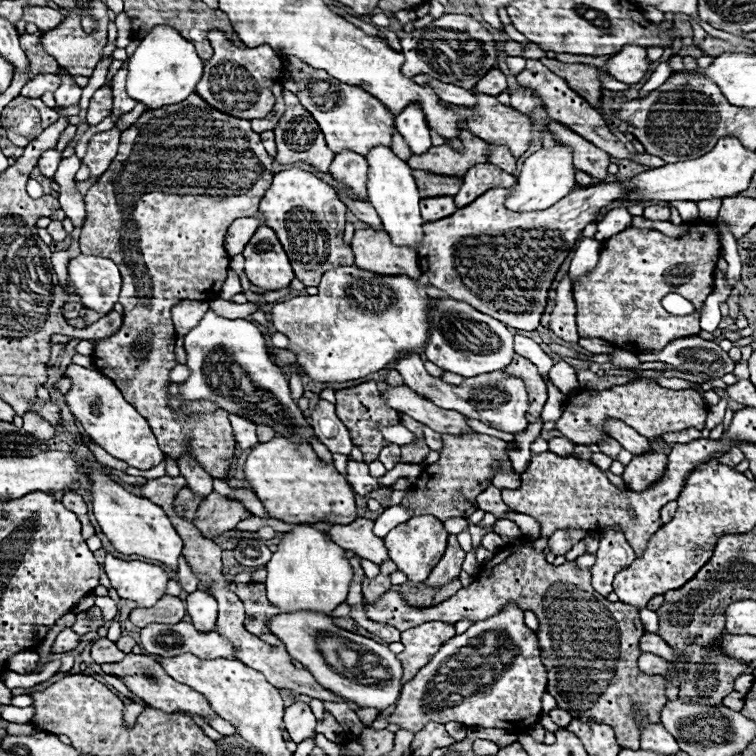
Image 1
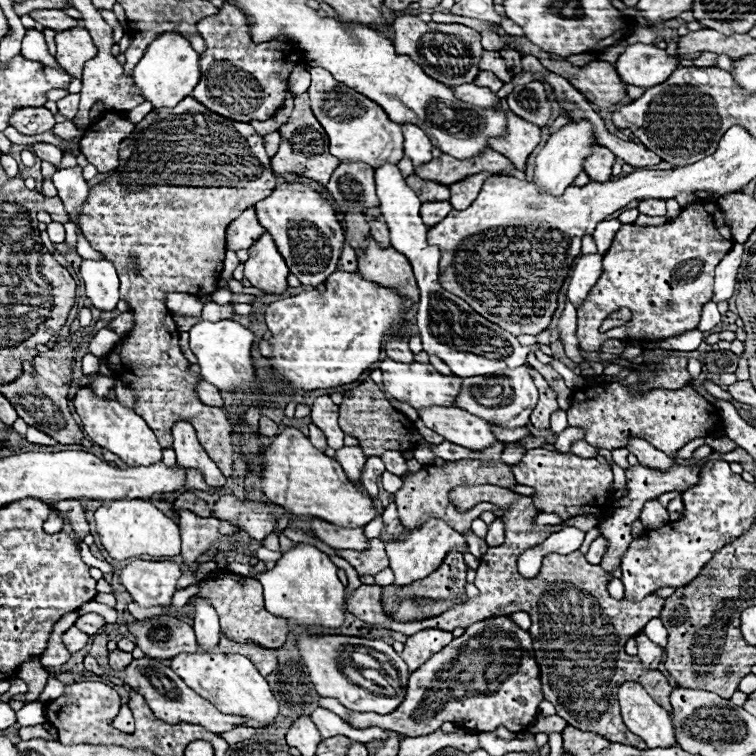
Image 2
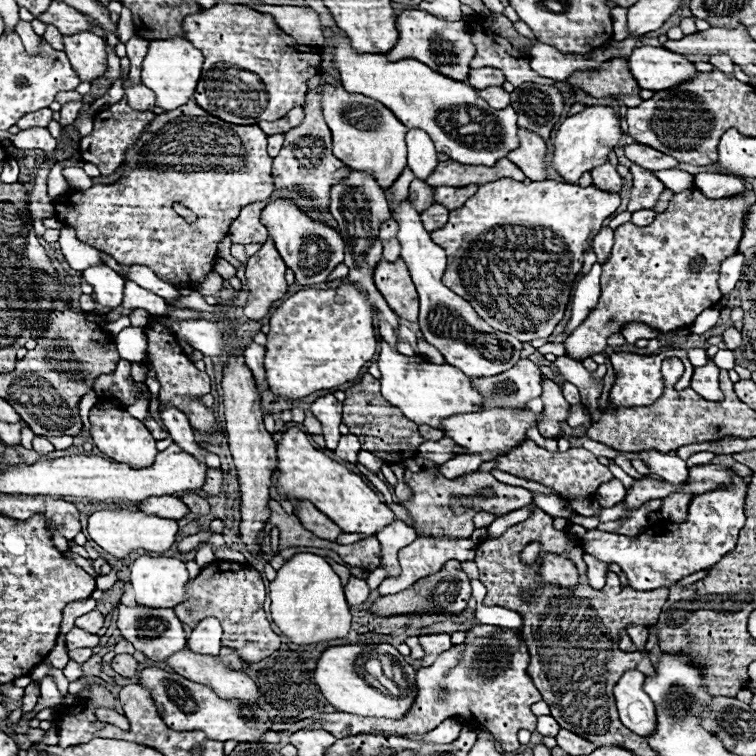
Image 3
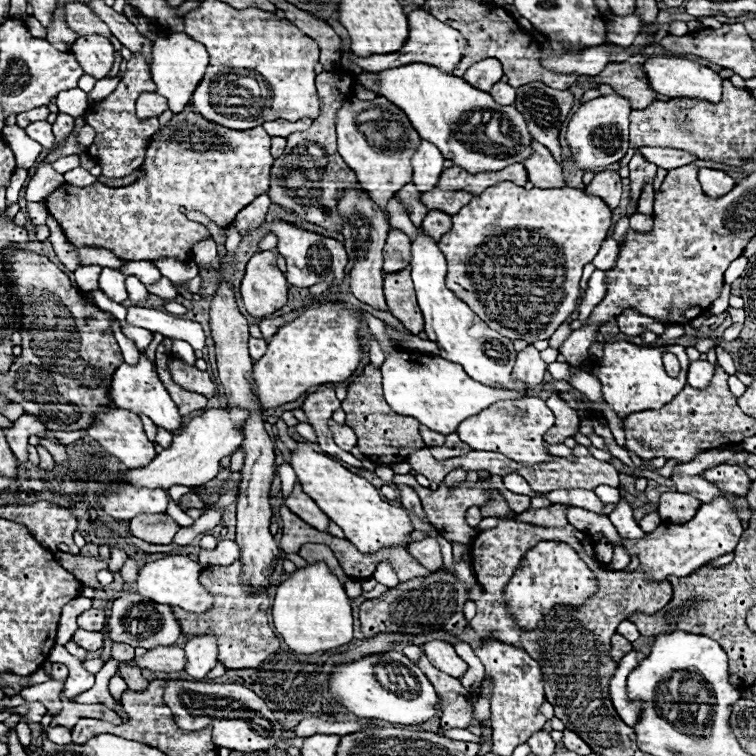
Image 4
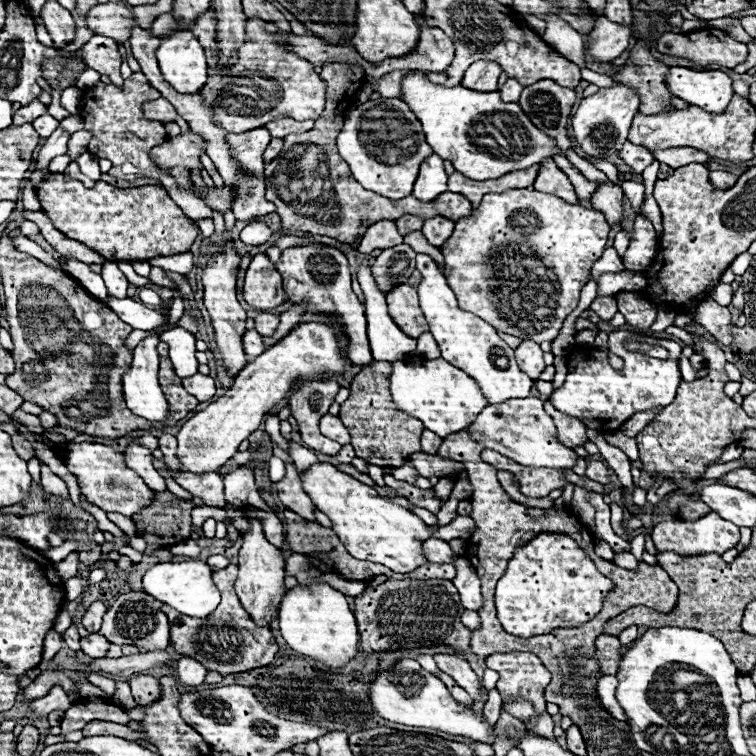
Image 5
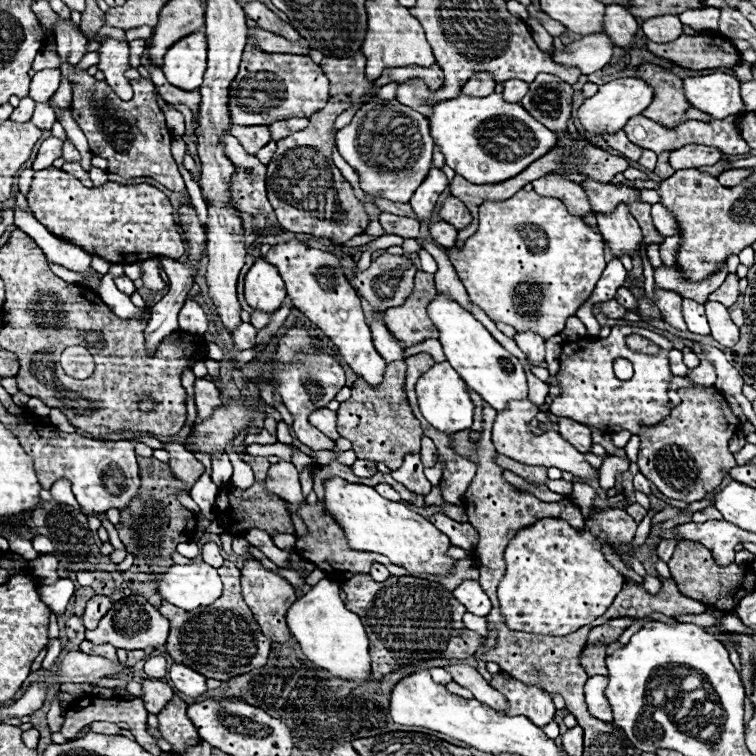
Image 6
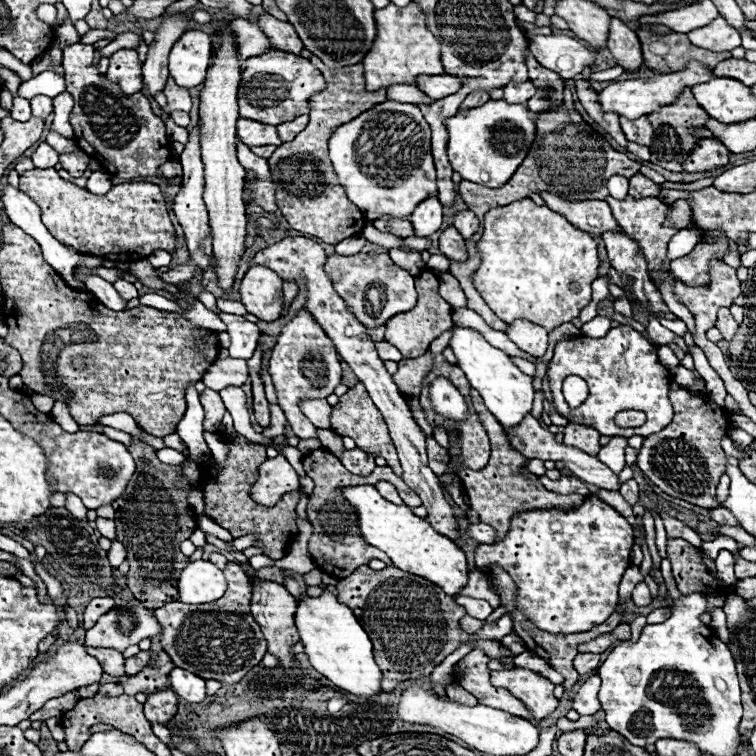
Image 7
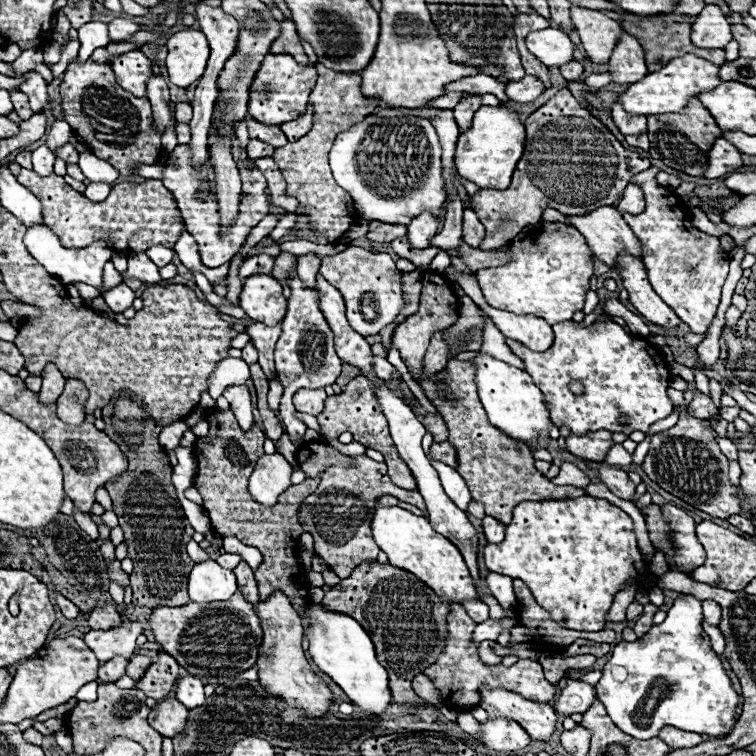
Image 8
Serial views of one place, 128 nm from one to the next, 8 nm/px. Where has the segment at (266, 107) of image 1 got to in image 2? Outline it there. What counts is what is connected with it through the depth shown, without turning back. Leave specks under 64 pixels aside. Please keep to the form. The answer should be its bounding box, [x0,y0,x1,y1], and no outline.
[192,4,300,122]

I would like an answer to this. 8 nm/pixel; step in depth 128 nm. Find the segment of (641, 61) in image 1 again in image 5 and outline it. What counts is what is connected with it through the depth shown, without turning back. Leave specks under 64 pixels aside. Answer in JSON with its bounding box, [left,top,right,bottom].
[668,66,734,114]

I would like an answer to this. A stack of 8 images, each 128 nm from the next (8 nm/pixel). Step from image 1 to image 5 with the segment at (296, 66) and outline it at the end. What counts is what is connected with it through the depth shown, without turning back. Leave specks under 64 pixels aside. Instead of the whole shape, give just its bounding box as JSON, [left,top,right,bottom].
[338,98,434,254]

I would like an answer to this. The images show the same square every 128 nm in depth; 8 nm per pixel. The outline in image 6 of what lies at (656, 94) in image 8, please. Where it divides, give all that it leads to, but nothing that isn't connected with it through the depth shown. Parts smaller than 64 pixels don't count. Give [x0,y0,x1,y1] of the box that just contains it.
[578,78,654,136]

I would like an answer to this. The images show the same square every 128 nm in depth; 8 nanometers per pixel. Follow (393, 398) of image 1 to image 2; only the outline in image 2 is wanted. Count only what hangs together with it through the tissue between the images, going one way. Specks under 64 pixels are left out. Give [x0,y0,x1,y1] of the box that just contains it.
[418,408,496,450]

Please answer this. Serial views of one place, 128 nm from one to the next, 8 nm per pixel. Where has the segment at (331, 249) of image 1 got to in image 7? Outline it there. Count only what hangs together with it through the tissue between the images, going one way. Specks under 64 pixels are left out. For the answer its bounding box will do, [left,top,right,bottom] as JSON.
[250,236,462,542]

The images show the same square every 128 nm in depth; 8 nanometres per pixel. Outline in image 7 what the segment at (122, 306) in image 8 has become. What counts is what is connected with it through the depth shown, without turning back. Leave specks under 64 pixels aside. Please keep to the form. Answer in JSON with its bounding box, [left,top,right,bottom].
[114,280,138,300]

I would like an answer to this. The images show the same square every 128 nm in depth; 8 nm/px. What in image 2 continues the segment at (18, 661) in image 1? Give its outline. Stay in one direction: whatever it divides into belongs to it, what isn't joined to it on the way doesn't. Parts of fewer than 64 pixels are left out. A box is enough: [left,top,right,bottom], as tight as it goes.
[18,658,48,702]

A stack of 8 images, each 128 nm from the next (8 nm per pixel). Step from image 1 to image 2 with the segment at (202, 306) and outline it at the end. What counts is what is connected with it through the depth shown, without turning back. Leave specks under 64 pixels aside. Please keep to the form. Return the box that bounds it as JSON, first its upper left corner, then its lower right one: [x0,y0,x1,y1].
[166,292,202,316]

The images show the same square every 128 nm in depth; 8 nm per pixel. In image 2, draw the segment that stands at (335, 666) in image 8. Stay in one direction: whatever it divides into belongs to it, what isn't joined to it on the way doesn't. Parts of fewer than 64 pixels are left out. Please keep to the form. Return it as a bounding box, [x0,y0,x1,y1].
[228,544,344,628]

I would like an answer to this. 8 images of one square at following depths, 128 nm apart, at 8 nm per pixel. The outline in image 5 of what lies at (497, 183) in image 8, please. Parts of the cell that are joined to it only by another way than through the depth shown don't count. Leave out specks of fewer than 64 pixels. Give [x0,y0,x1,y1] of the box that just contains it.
[402,72,609,182]

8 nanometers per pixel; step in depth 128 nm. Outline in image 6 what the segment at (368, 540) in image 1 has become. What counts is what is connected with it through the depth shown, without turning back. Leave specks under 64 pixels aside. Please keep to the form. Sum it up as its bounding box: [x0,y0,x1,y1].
[266,460,304,504]

